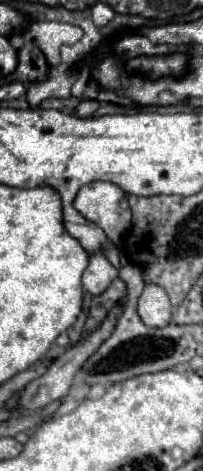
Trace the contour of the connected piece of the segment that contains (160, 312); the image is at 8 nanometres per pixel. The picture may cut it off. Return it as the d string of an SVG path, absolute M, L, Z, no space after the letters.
M146 284L144 292L138 298L138 316L150 328L164 328L170 324L172 306L168 294L158 284Z

